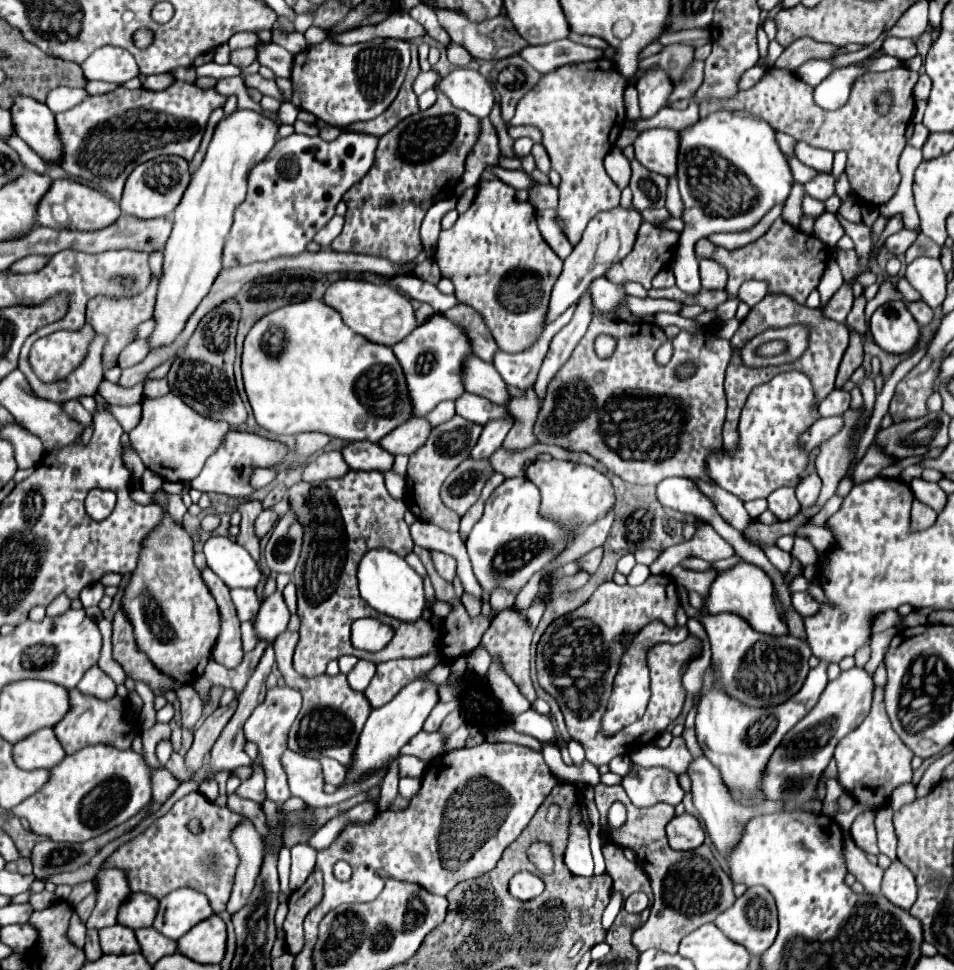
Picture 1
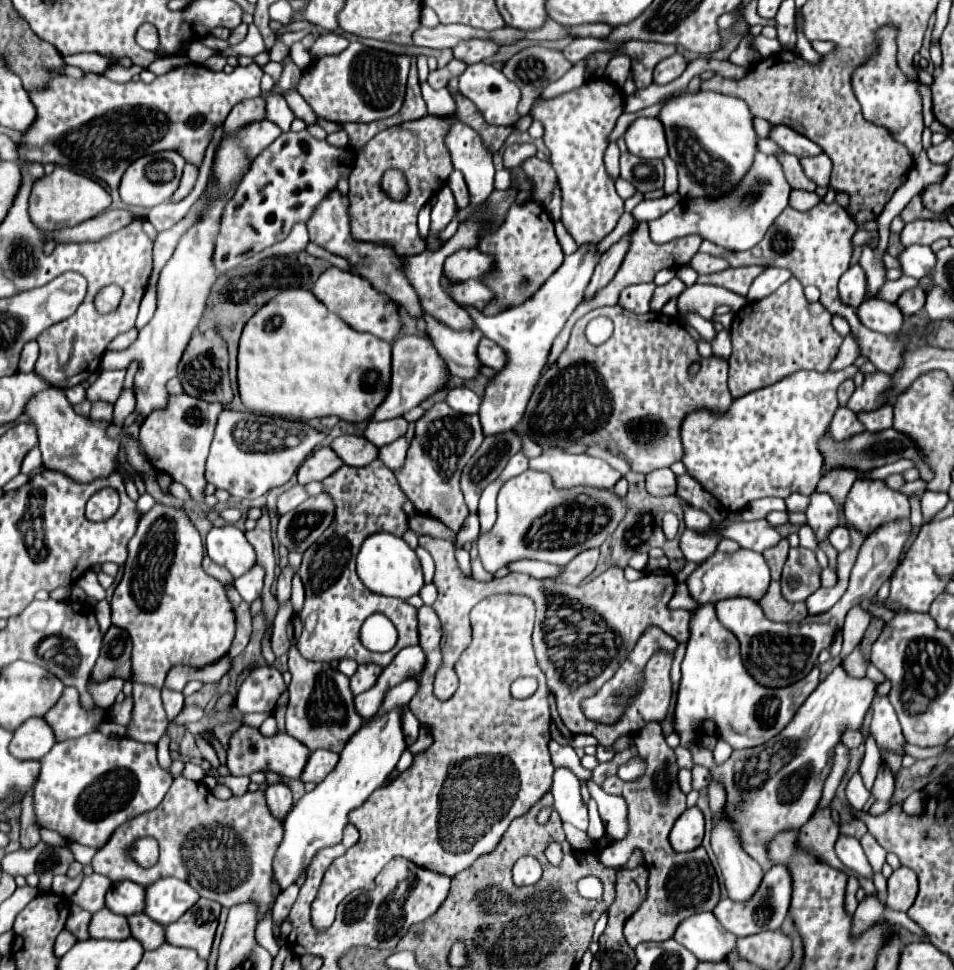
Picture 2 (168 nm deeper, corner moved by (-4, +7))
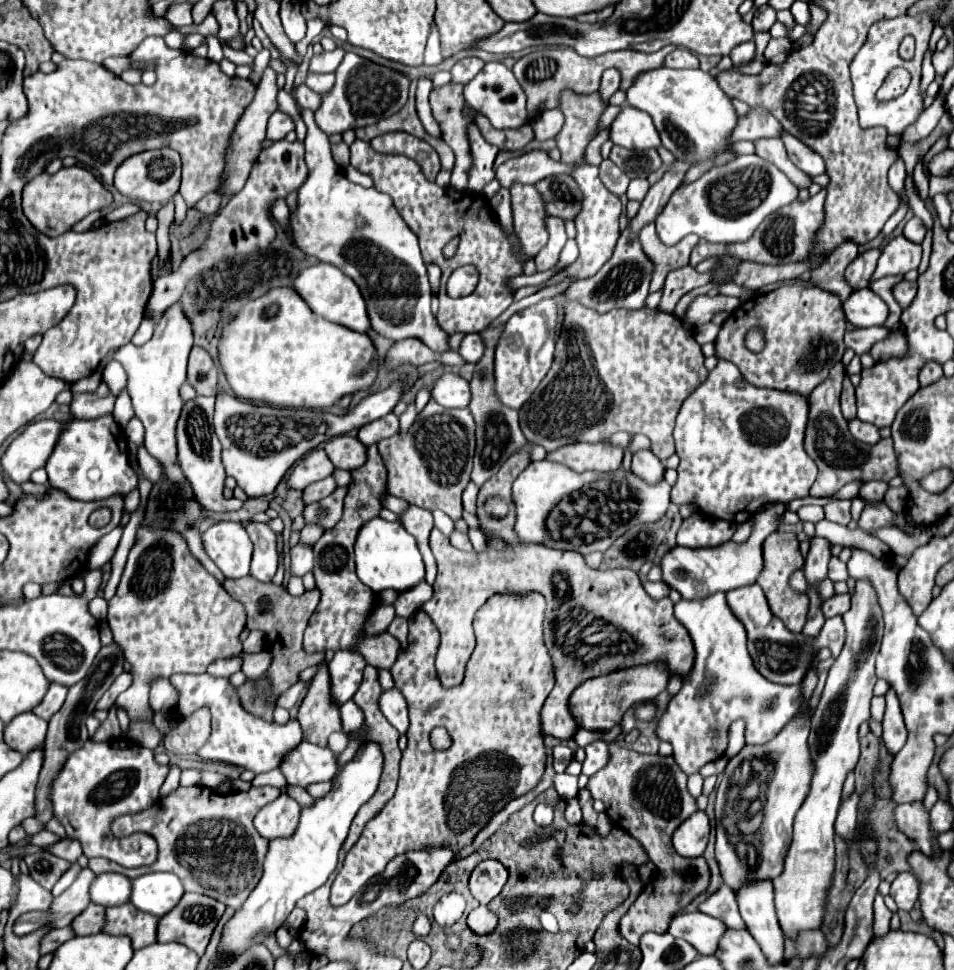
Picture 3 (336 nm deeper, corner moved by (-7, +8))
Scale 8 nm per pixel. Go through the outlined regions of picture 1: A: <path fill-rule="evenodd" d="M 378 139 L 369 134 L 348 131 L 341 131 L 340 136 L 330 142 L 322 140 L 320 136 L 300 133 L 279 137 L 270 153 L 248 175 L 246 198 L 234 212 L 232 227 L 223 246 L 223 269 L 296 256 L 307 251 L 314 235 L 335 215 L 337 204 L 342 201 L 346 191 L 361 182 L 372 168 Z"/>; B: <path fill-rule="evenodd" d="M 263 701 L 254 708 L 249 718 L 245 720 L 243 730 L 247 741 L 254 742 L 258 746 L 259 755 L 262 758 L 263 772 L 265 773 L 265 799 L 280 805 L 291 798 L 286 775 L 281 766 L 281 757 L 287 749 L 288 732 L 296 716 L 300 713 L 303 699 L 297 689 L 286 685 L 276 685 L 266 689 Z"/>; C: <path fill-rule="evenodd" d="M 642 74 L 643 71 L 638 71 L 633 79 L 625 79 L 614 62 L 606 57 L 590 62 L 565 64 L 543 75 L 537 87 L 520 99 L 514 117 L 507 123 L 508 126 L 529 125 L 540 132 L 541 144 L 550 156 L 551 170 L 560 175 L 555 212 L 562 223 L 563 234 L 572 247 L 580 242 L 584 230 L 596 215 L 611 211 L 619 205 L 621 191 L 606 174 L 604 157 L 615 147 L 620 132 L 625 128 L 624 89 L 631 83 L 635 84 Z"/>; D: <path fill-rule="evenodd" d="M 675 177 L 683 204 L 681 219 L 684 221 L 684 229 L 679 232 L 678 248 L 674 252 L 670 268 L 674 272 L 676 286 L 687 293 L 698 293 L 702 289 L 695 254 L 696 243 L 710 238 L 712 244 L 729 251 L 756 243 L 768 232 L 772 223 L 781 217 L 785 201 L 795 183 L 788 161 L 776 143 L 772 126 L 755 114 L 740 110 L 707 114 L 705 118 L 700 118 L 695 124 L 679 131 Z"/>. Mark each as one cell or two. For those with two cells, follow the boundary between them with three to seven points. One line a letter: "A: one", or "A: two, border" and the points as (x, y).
A: one
B: one
C: one
D: two, border (784, 202), (776, 203), (749, 227), (736, 231), (715, 232), (710, 237)

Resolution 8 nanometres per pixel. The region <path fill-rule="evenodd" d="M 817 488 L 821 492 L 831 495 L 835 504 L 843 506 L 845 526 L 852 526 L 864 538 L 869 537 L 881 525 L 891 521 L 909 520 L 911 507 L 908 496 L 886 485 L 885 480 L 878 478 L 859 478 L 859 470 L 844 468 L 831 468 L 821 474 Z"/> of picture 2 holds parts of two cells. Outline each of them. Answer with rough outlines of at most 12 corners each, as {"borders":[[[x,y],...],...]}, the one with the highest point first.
{"borders":[[[838,466],[823,471],[817,488],[842,505],[859,470]],[[857,478],[844,504],[845,526],[867,538],[909,520],[908,496],[883,479]]]}

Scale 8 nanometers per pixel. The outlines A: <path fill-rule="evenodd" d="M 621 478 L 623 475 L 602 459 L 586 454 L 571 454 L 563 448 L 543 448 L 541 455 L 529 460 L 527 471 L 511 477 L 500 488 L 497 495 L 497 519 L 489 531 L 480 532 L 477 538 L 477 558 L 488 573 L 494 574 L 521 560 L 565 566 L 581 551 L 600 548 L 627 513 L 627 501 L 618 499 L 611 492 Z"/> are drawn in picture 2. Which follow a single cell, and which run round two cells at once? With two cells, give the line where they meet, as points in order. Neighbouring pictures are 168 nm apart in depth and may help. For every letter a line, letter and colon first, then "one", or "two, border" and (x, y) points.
A: two, border (529, 469), (545, 472), (551, 479), (551, 482), (558, 488), (586, 485), (610, 490)

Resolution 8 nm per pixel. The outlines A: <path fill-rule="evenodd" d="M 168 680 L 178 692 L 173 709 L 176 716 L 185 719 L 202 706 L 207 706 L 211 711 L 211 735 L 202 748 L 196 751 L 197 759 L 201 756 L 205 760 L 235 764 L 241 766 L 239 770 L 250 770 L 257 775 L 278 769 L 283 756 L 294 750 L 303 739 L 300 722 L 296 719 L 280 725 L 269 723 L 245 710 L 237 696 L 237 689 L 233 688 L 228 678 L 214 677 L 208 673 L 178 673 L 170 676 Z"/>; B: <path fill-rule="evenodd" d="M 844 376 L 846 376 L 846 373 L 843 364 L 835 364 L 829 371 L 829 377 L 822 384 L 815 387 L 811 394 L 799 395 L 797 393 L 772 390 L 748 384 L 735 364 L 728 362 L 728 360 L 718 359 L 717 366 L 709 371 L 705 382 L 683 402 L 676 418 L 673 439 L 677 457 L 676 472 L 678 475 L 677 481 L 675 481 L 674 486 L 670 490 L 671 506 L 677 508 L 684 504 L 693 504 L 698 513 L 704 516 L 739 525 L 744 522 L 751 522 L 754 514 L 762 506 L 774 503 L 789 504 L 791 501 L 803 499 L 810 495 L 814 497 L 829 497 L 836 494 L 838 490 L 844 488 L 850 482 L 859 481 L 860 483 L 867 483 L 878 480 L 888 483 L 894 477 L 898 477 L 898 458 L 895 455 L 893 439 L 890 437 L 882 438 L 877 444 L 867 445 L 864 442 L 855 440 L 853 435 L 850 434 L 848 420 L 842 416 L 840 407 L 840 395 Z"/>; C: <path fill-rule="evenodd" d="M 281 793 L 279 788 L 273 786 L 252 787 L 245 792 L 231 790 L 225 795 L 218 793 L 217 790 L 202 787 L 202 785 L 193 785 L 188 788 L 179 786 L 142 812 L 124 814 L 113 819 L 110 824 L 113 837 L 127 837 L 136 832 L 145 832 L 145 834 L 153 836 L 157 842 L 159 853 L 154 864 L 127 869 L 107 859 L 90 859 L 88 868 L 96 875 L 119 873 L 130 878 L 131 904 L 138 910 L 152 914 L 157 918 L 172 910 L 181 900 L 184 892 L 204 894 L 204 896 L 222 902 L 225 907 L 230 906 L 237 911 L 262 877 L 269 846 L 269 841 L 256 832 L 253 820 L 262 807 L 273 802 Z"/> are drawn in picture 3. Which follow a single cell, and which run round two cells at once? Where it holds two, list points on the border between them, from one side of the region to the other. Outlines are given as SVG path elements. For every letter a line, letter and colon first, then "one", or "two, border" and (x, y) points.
A: one
B: two, border (806, 395), (809, 406), (803, 434), (803, 449), (817, 469), (809, 495)
C: two, border (131, 879), (141, 874), (146, 874), (149, 871), (171, 871), (178, 877), (184, 891)

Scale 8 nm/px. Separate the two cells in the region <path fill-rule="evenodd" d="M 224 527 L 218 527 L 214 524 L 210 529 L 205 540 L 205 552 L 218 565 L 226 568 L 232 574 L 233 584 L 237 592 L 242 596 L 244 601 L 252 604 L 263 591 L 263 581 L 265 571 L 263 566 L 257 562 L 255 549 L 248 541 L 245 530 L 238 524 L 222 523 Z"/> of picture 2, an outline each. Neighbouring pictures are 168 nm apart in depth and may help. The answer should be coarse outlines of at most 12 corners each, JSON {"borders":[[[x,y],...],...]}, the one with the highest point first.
{"borders":[[[214,524],[205,552],[238,579],[257,564],[238,524]],[[257,563],[233,580],[244,601],[261,596],[265,571]]]}

